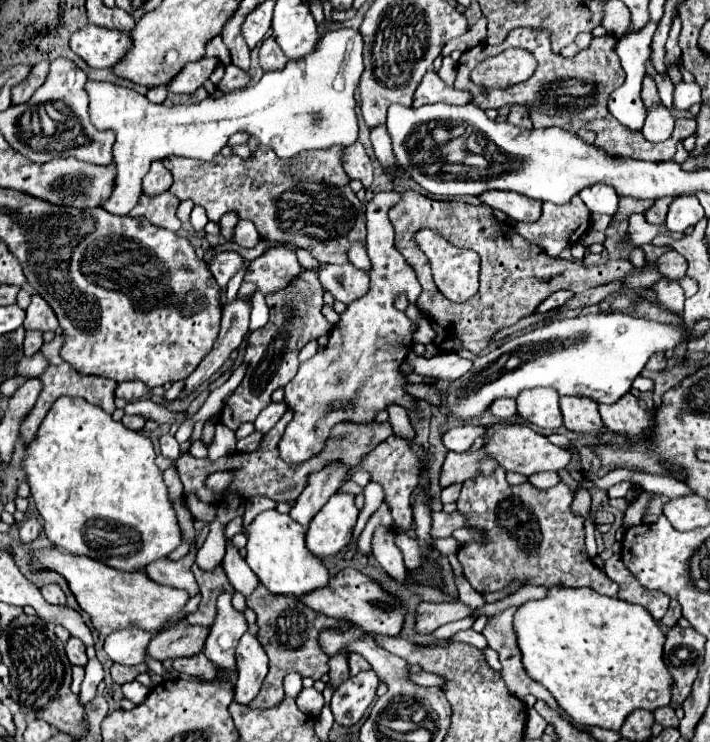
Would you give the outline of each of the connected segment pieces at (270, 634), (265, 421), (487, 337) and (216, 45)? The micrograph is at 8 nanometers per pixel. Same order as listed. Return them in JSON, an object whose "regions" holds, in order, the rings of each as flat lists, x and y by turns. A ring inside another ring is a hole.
{"regions":[[[258,586,246,600,246,604,258,616,258,640,270,658,268,676,264,678,258,696,248,704,248,708,272,708,282,702,282,680,288,672,300,672,302,676,310,676,312,680,320,680,328,672,328,656,318,646,318,632,322,628,342,626,344,622,322,616,290,596,274,596,264,586]],[[282,400,282,402,272,402,258,418,256,418,256,422,254,422,254,426,256,426,256,430,258,432,268,432,278,420,280,420,280,416,286,412,286,402]],[[406,190,402,202,390,208,390,222,396,230,396,248,414,268,422,286,416,304,422,308,422,312,430,320,430,326,436,332,432,344,442,352,468,350,472,354,480,354,492,342,498,330,510,328,520,318,534,314,536,308,556,290,584,292,598,284,624,278,626,288,634,288,640,294,646,294,648,288,663,276,656,270,634,268,632,264,628,264,628,260,608,260,606,264,586,268,576,260,564,260,554,256,550,258,548,252,542,252,542,248,538,248,538,244,522,240,514,226,510,226,508,222,498,222,492,214,492,208,486,204,474,206,460,200,432,200,424,194],[418,228,430,228,446,238,450,244,458,248,472,248,480,254,482,272,476,296,466,302,444,302,442,292,436,288,428,272,428,260,424,252,420,252,418,244,414,244,414,232,418,232]],[[216,36,214,40,210,40,210,44,206,44,206,56,216,56,222,60,224,66,230,64,230,52,222,42,222,36]]]}

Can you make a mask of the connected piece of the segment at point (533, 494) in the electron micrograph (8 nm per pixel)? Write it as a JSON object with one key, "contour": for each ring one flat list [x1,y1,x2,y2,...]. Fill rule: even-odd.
{"contour":[[502,468,492,476,466,480,456,502,458,510,468,516,466,526,484,530,490,536,488,544,460,546,458,560,464,566,466,580,478,592,498,592,514,578,524,578,534,586,590,586,604,596,618,596,618,584,614,584,586,554,584,520,570,514,572,496,574,492,564,482,548,490,538,490,526,482,510,486]]}

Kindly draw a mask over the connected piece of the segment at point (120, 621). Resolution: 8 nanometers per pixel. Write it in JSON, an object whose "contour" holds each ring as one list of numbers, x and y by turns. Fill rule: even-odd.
{"contour":[[58,548,38,552,32,560,32,570,38,568,56,570,68,580,80,608,90,614,92,626,102,636,124,628,142,628,148,632,156,632,158,628,166,630,172,626,170,620,182,612,186,600,190,598,186,590,162,586,150,580,146,572,118,572,116,568,110,568,88,556,76,556]]}

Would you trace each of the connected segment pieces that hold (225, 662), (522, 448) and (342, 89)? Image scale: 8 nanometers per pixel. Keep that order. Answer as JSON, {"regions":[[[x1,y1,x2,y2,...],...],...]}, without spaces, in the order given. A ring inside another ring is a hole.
{"regions":[[[228,594,218,598,218,616,216,616,216,622,210,628,210,634,204,644,206,658,212,660,214,666,222,672,236,670,234,650,236,650,240,636,248,628,244,614,236,612,232,608,230,600,232,600,232,596,228,596]],[[500,426,496,434,486,442,486,450,500,462,502,468,524,476,532,476,538,472,560,472,570,464,572,458,570,452,554,446,544,434,538,434,528,426]],[[328,30,310,56,288,60,282,70,264,72,254,86,212,96,198,104,152,104,132,88,88,80,84,88,90,96,92,124,98,130,112,130,116,134,116,188,102,208,110,214,126,216,142,194,142,176,146,176,152,160,164,160,168,154,212,160,236,132,246,132,258,144,272,148,280,158,292,158,306,150,354,144,358,138,354,92,364,72,362,50,364,40,358,30]]]}

